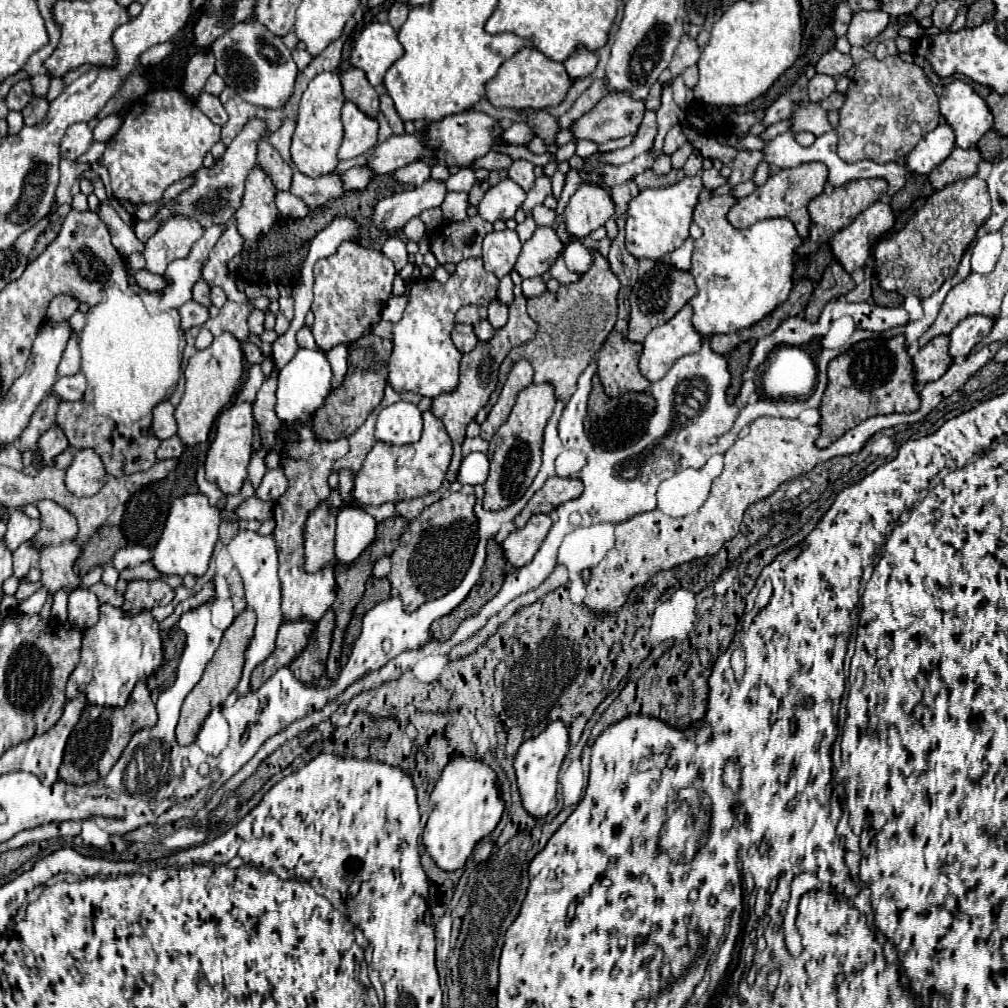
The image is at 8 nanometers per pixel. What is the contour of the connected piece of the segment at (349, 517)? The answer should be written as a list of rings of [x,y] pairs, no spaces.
[[[343,508],[337,516],[337,560],[351,564],[373,542],[375,524],[375,518],[369,516],[363,508]]]

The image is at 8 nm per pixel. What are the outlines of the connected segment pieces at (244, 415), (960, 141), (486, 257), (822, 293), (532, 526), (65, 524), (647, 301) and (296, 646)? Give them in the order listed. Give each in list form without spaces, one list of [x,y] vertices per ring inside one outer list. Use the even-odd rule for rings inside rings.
[[[249,402],[231,404],[225,408],[217,420],[217,434],[207,452],[205,472],[207,480],[215,482],[223,494],[239,494],[243,482],[247,480],[247,466],[251,460],[251,440],[253,440],[253,412]]]
[[[963,80],[947,84],[939,96],[939,110],[947,124],[955,130],[955,144],[971,148],[991,130],[993,116],[983,98]]]
[[[515,230],[491,232],[483,240],[483,264],[485,270],[493,272],[497,278],[507,276],[521,252],[521,242]]]
[[[831,262],[821,278],[821,282],[817,284],[807,308],[805,308],[805,320],[807,322],[817,322],[819,314],[823,310],[823,306],[831,300],[837,300],[841,296],[845,296],[847,292],[851,292],[855,288],[855,282],[851,280],[851,276],[841,268],[841,264]]]
[[[547,514],[531,516],[529,522],[521,530],[515,530],[501,542],[505,560],[515,568],[523,568],[527,562],[531,562],[543,538],[547,536],[551,524],[553,522]]]
[[[41,500],[35,504],[39,508],[41,516],[41,530],[33,538],[39,548],[49,544],[61,544],[61,542],[73,542],[77,538],[77,520],[73,514],[69,514],[65,508],[57,506],[51,500]]]
[[[655,262],[653,268],[643,278],[639,278],[637,284],[631,290],[631,296],[629,296],[631,310],[629,310],[629,334],[627,334],[627,338],[631,342],[643,342],[645,336],[655,326],[671,320],[695,294],[697,294],[695,280],[689,272],[681,272],[681,270],[675,270],[667,264]]]
[[[297,620],[297,622],[283,622],[277,634],[275,650],[273,654],[259,664],[253,674],[251,674],[251,690],[259,690],[261,684],[271,678],[279,668],[289,666],[289,662],[301,654],[301,650],[307,646],[309,636],[311,636],[313,624],[307,620]]]

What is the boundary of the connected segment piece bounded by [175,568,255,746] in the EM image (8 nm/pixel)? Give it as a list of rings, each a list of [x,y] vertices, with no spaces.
[[[233,568],[231,574],[227,576],[227,582],[229,582],[229,592],[231,592],[231,600],[233,600],[233,606],[235,606],[235,614],[239,614],[233,624],[225,630],[223,638],[221,638],[221,644],[217,648],[217,654],[211,658],[209,666],[205,668],[201,680],[197,682],[197,686],[187,694],[183,706],[181,706],[181,716],[179,716],[179,724],[177,724],[177,742],[181,746],[187,746],[195,740],[203,720],[207,718],[207,714],[213,710],[213,706],[221,706],[227,696],[235,690],[239,678],[241,678],[241,668],[243,668],[243,652],[249,644],[249,638],[253,636],[253,628],[255,628],[255,612],[251,610],[245,610],[245,594],[243,594],[243,582],[241,582],[241,576],[239,572]]]

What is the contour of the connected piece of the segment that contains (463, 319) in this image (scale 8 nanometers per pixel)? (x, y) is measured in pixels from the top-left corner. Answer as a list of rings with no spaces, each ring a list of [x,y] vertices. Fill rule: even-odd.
[[[463,306],[457,314],[455,314],[455,320],[459,324],[473,324],[471,320],[477,320],[477,306]]]

